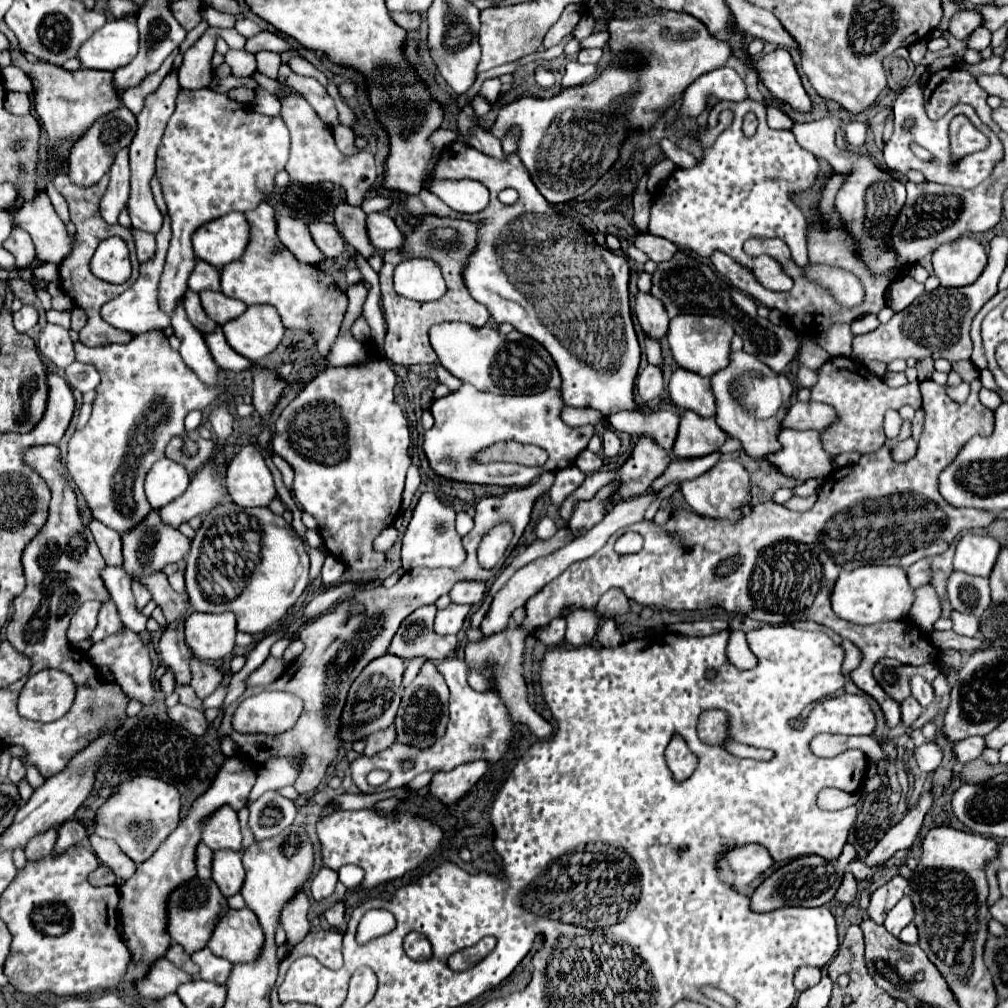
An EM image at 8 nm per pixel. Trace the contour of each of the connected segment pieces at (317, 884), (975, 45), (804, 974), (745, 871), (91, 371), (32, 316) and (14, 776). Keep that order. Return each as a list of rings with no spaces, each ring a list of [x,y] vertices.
[[[323,867],[311,881],[311,895],[317,901],[321,901],[335,891],[335,885],[337,885],[337,871]]]
[[[979,27],[971,33],[971,37],[967,39],[967,47],[969,49],[975,49],[975,51],[981,51],[985,47],[989,47],[991,43],[991,31],[987,31],[985,27]]]
[[[801,967],[795,973],[795,989],[797,989],[797,993],[803,993],[805,989],[813,987],[819,979],[821,979],[821,969],[817,969],[817,967]]]
[[[743,845],[719,855],[717,863],[727,863],[731,867],[731,871],[735,873],[733,887],[739,887],[751,883],[757,875],[769,869],[773,865],[773,859],[763,845]]]
[[[73,363],[73,367],[65,369],[65,373],[67,373],[67,383],[81,393],[95,389],[99,383],[97,369],[93,365],[87,365],[87,363]]]
[[[21,307],[17,313],[13,313],[13,323],[19,333],[27,333],[37,325],[37,309],[35,307]]]
[[[13,757],[11,767],[9,767],[9,781],[19,785],[21,779],[25,779],[25,767],[21,767],[21,761],[17,757]]]

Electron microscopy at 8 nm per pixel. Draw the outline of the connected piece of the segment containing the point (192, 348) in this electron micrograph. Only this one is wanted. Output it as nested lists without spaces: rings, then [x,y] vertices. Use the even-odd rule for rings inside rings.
[[[179,303],[177,311],[171,317],[171,327],[173,327],[173,335],[181,341],[181,357],[183,361],[199,375],[201,381],[205,381],[207,385],[217,383],[217,365],[213,363],[213,357],[203,341],[201,331],[197,331],[195,327],[191,327],[191,323],[185,317],[185,311]]]

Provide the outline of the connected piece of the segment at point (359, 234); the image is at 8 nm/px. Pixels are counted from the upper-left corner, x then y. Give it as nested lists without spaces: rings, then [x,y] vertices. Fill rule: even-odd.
[[[345,201],[339,203],[335,207],[335,227],[341,237],[363,257],[373,253],[373,247],[369,247],[369,237],[365,235],[365,211],[361,207],[353,207]]]

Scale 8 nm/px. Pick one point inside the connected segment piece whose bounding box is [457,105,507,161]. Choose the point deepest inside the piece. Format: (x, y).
(479, 138)

